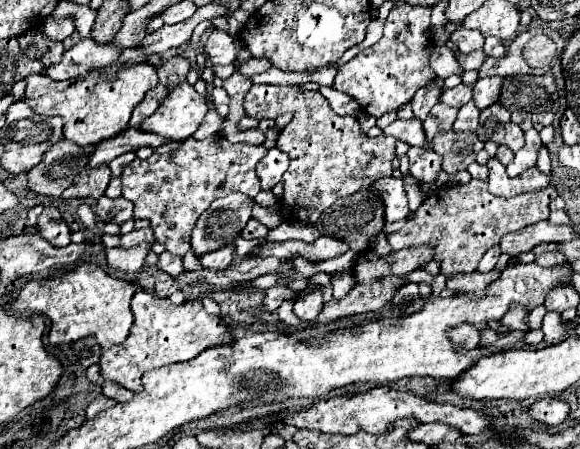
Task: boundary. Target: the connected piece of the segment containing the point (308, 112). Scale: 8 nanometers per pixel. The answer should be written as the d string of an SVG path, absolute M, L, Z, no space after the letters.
M252 85L244 97L244 111L256 119L276 119L286 111L294 113L276 147L290 157L290 167L282 177L284 197L280 209L284 215L296 211L296 221L300 223L316 223L336 199L368 189L376 179L392 175L396 139L388 135L368 137L362 133L356 117L336 115L322 93L302 91L298 85Z

